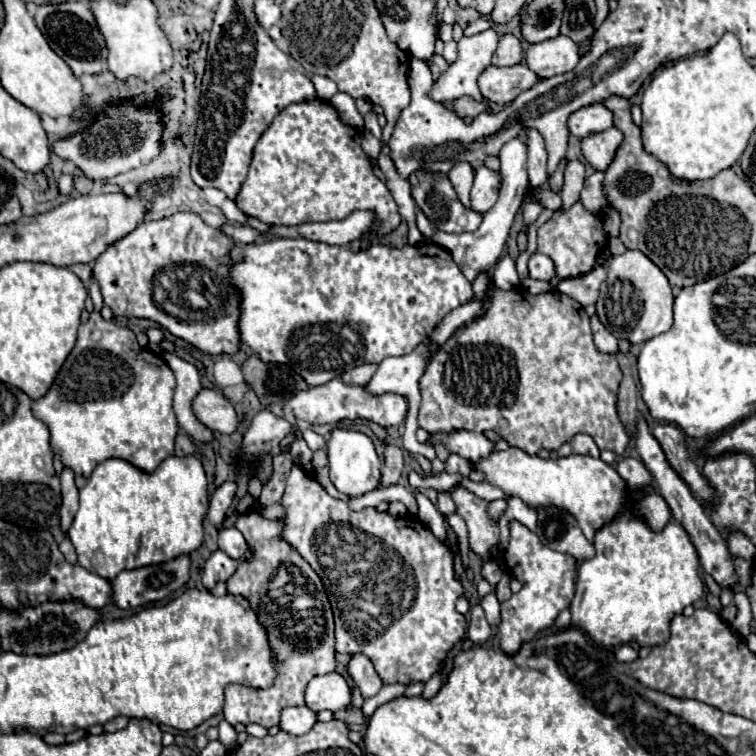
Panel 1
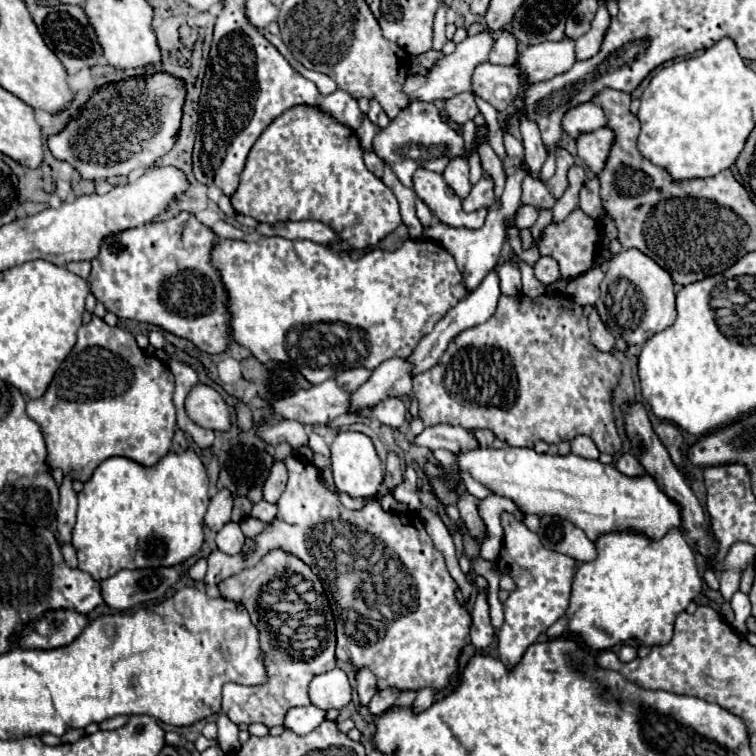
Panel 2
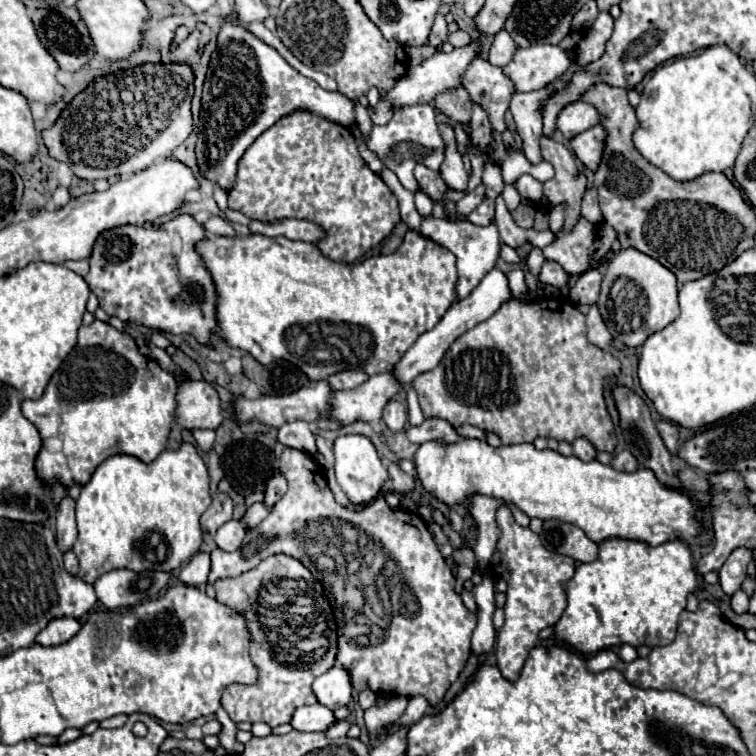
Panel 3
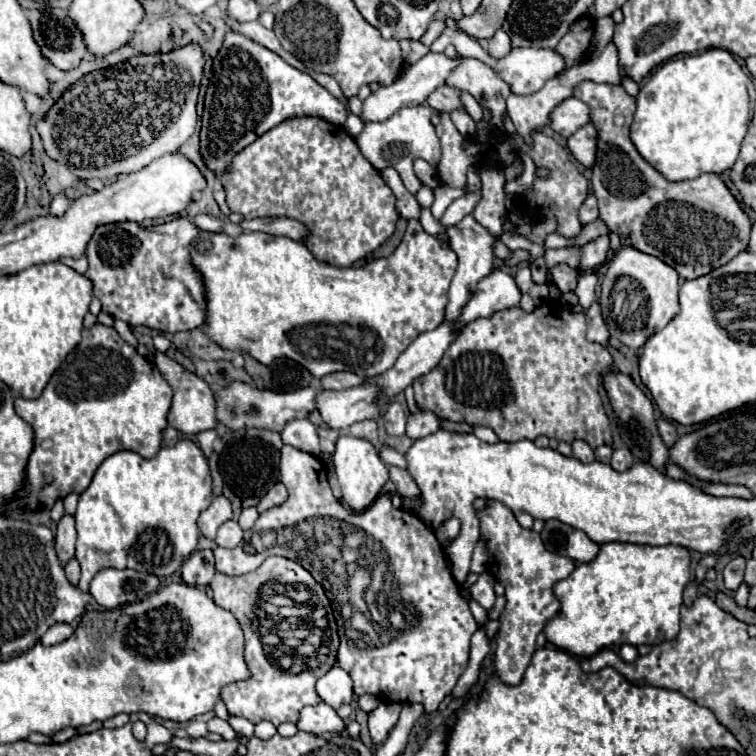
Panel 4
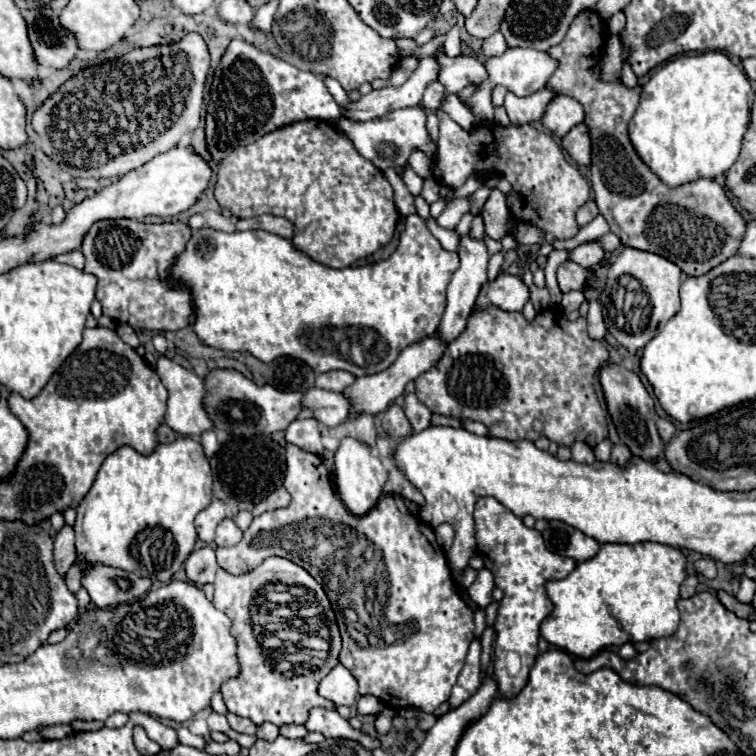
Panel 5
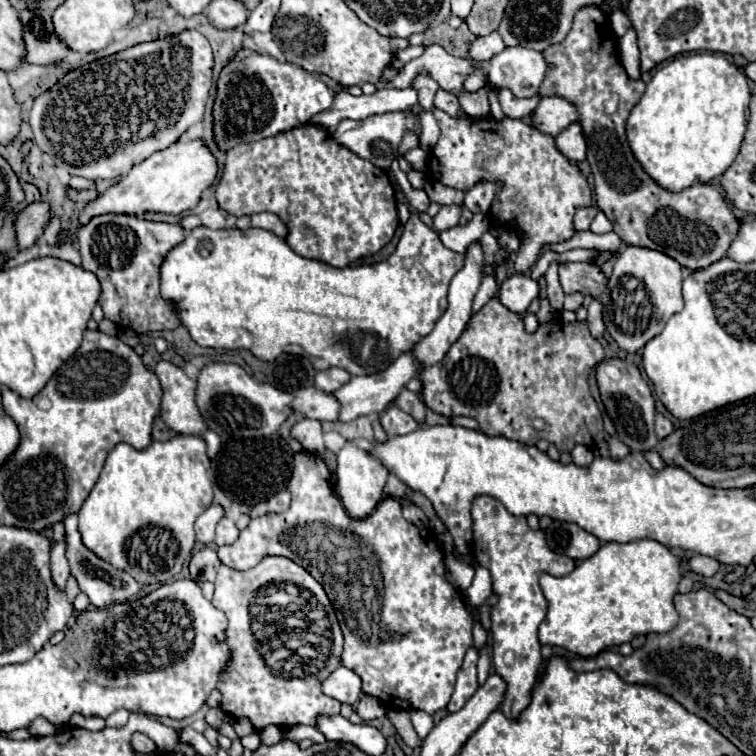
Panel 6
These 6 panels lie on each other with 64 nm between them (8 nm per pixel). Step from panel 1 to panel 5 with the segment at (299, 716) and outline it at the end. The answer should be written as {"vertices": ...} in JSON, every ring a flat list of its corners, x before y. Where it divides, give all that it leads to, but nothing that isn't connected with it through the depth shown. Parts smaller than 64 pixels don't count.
{"vertices":[[314,708,308,716,308,722,304,724,310,732,320,732,326,738,346,738,346,740,356,740,370,752,380,748,380,740,366,734,364,730,356,730,344,720,336,710,324,710,324,708]]}

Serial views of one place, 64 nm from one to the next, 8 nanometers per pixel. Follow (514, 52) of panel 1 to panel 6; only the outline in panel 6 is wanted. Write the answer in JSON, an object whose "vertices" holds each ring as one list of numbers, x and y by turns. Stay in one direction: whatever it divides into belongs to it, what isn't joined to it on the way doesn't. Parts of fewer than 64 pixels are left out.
{"vertices":[[492,32,488,36,478,36,470,44,468,54,470,54,470,60,474,60,474,62,486,62,486,60,490,60,492,56,496,56,502,50,504,50,504,42,502,42,500,34]]}

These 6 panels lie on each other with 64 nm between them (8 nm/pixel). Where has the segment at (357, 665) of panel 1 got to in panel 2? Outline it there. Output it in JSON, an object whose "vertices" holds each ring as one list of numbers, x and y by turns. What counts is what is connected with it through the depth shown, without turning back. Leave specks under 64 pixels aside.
{"vertices":[[360,670,356,674,356,682,358,682,358,696,360,696,360,702,364,706,368,706,370,698,376,694,376,678,370,670]]}

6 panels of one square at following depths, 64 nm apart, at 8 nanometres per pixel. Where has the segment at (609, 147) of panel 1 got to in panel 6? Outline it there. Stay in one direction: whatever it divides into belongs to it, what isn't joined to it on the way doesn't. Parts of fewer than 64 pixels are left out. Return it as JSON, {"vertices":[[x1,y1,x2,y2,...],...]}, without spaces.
{"vertices":[[572,122,568,128,564,128,564,132,560,132,554,140,556,148,560,148,560,152,564,152,568,160,572,162,586,160,586,140,582,136,582,128,578,122]]}

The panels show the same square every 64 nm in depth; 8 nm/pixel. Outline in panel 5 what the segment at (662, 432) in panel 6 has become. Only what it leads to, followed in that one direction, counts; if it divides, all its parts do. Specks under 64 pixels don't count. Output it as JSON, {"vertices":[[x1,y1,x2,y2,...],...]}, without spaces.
{"vertices":[[658,418,656,426,658,426,658,434,660,434,662,442,668,442,676,434,676,428,674,428,674,424,668,418]]}

